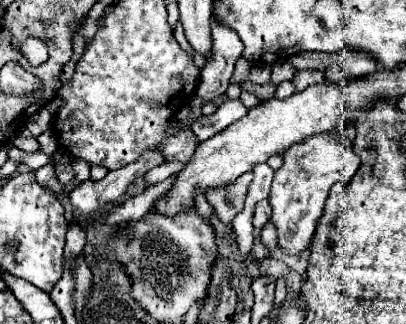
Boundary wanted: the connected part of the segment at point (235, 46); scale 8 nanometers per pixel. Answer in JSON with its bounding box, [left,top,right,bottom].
[190,16,244,118]

